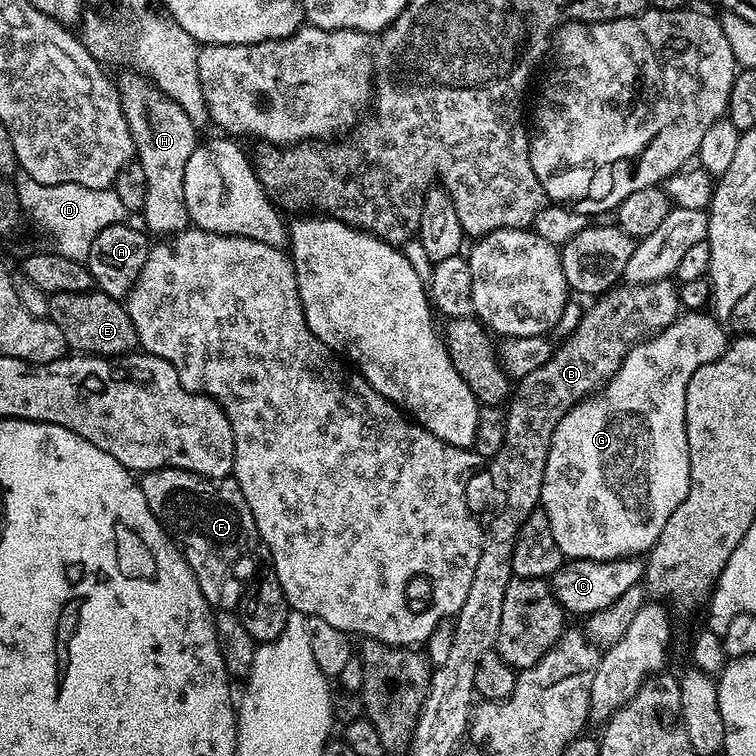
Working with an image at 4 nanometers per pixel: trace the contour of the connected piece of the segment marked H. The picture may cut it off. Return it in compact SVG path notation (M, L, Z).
M129 73L116 85L123 116L130 126L134 154L146 175L146 206L142 219L152 231L173 236L185 231L191 223L186 210L185 170L198 143L195 121L147 77Z

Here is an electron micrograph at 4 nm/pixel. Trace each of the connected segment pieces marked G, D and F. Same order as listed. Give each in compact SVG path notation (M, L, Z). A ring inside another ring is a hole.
M688 310L679 316L666 330L641 344L636 344L626 354L622 366L610 377L607 384L599 392L588 397L581 404L575 404L558 422L558 426L552 435L550 450L548 451L548 465L544 471L542 482L542 494L540 503L544 513L550 518L550 530L554 530L554 542L563 550L565 557L573 560L616 560L619 556L636 556L647 553L656 545L658 534L662 534L662 526L670 522L670 514L678 510L682 498L690 490L690 458L688 457L688 439L686 438L686 386L698 370L698 366L706 366L706 362L714 362L728 349L730 336L724 333L725 325L704 310Z
M23 174L17 175L14 183L25 217L45 228L52 239L51 247L66 258L87 261L94 238L98 238L106 226L119 224L126 216L122 202L118 202L116 195L108 190L77 184L43 184Z
M156 468L139 477L142 494L168 537L183 552L206 602L216 610L236 610L245 585L236 577L236 563L257 539L254 514L234 478L211 480L181 468Z

